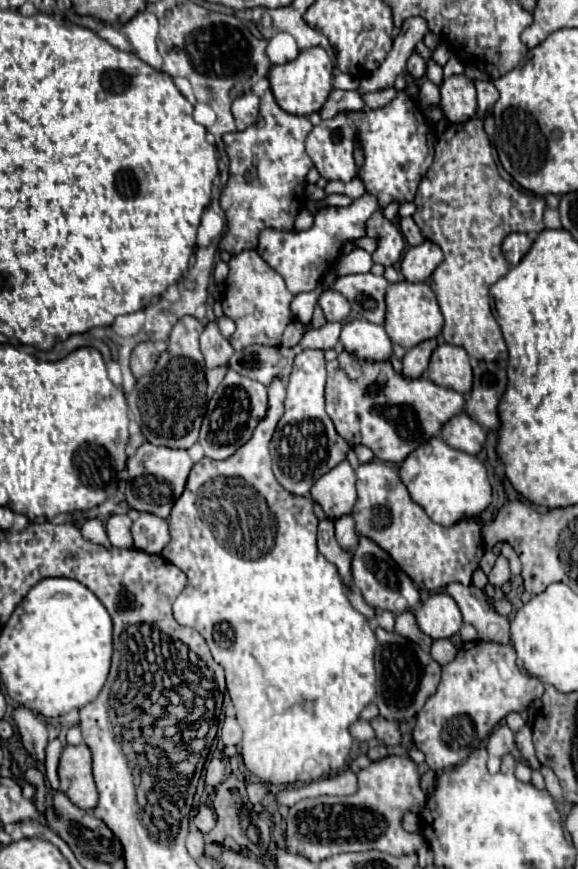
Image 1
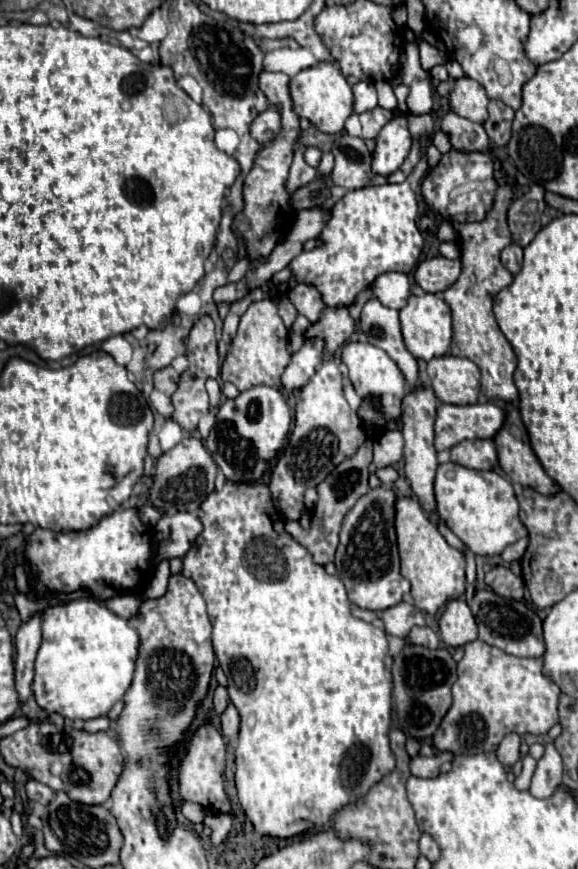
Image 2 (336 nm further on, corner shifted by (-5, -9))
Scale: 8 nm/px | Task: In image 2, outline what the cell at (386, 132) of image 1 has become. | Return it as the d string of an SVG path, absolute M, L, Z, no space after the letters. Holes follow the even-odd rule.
M397 114L389 124L383 126L383 132L379 132L375 140L373 162L371 162L373 172L389 176L391 172L399 170L405 158L409 156L411 146L413 146L413 136L407 126L407 116Z

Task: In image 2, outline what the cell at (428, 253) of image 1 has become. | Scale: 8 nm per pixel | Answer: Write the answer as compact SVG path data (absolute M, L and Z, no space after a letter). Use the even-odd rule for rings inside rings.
M435 256L429 260L423 260L415 270L415 282L425 292L443 292L449 288L461 274L461 262L449 260L443 256Z

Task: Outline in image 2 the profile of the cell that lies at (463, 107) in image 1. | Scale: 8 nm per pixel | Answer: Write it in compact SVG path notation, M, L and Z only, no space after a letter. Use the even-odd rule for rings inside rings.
M465 76L455 82L455 88L449 94L451 110L477 124L483 124L487 120L487 104L489 98L483 92L483 86Z

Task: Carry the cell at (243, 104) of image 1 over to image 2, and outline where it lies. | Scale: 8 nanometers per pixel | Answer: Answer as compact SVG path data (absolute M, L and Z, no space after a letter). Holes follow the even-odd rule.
M267 108L265 112L261 112L261 114L251 122L249 134L251 134L257 142L265 144L265 142L269 142L269 140L279 132L279 128L281 128L279 120L281 120L279 112L277 112L275 108Z

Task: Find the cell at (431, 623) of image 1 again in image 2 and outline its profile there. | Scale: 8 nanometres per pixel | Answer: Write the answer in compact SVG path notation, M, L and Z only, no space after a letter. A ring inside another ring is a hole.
M465 600L447 602L439 618L439 634L447 646L463 646L477 640L477 624Z

